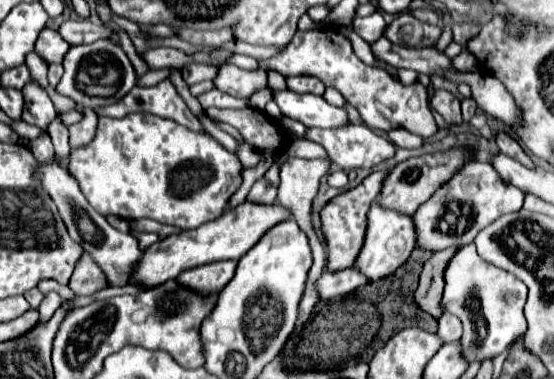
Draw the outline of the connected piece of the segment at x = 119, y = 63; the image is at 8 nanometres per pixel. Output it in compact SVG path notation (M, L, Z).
M99 39L89 45L71 47L63 57L63 69L65 73L57 85L57 93L71 97L77 103L77 111L79 107L93 109L95 105L115 103L123 95L127 95L127 91L131 91L137 81L137 73L129 57L121 49L121 45L111 39Z

